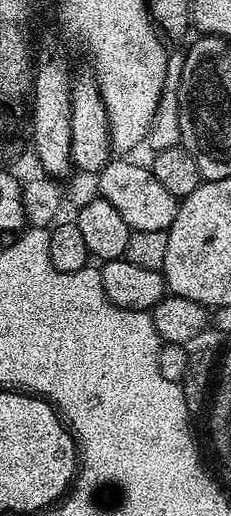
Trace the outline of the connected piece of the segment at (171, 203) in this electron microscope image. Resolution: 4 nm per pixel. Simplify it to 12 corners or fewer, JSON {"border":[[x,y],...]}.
{"border":[[114,157],[97,194],[131,231],[169,231],[175,199],[149,166]]}

